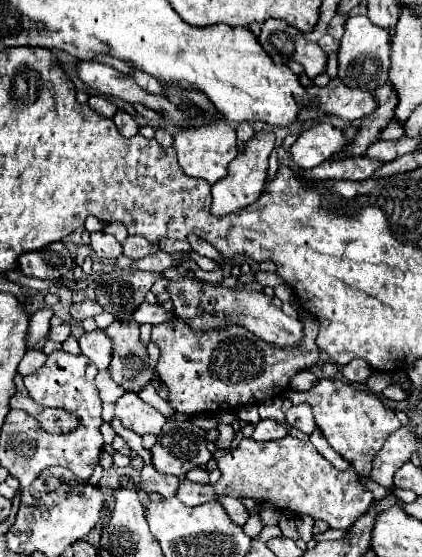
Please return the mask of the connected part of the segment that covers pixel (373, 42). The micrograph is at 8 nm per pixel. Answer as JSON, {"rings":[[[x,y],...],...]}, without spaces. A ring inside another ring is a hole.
{"rings":[[[367,16],[347,18],[345,34],[339,42],[339,78],[343,80],[343,84],[355,90],[369,92],[385,84],[389,68],[389,48],[389,32],[383,32],[383,28],[375,28],[375,24],[367,20]]]}

